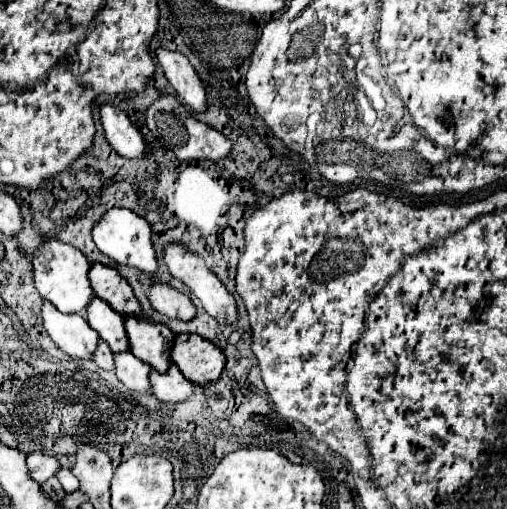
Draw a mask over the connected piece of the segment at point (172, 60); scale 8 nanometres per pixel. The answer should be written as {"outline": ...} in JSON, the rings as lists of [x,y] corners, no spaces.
{"outline":[[[158,49],[156,51],[158,63],[164,69],[166,79],[174,87],[178,99],[192,111],[204,113],[208,103],[206,103],[206,89],[194,71],[194,67],[188,63],[188,59],[182,53]]]}

